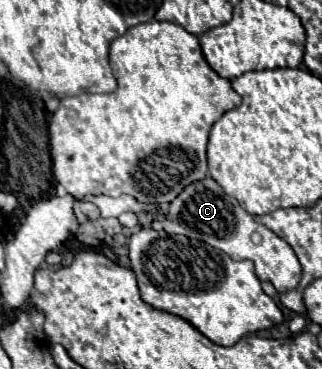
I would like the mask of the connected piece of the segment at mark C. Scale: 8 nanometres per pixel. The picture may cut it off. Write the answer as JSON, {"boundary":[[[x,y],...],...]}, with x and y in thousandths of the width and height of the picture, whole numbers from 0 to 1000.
{"boundary":[[[640,477],[634,488],[596,493],[571,509],[522,558],[516,585],[497,596],[503,623],[522,634],[571,634],[602,650],[627,650],[671,678],[689,678],[720,705],[783,705],[795,721],[795,748],[807,764],[845,764],[863,791],[901,791],[925,775],[938,753],[932,710],[870,640],[795,602],[720,531],[708,531],[671,488]]]}

